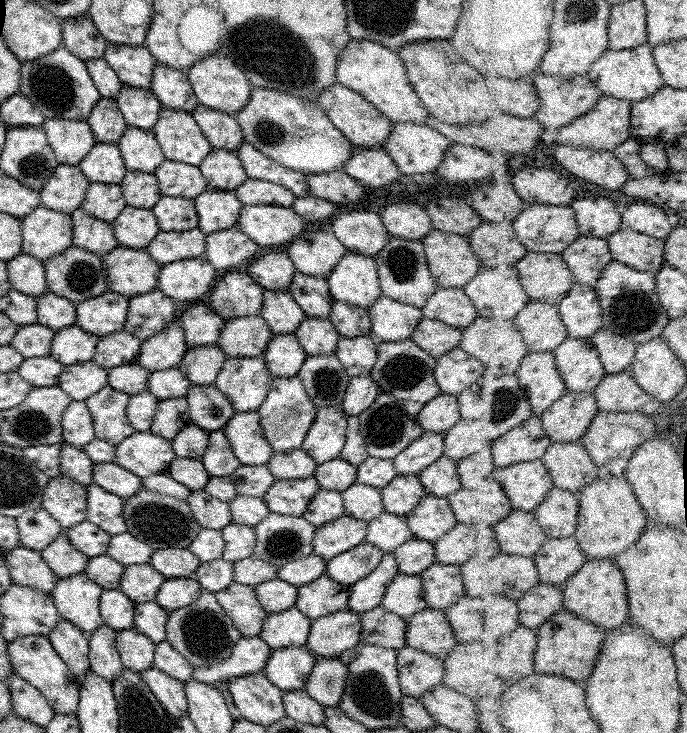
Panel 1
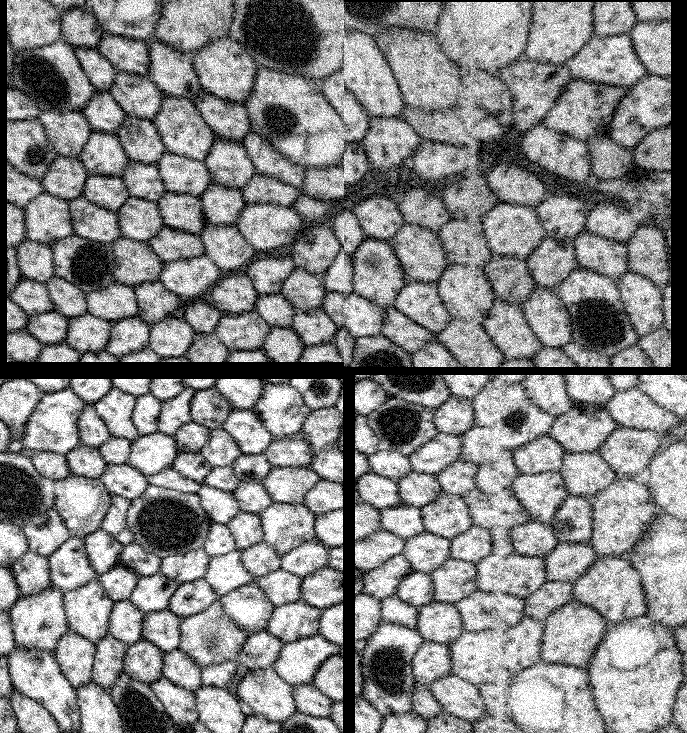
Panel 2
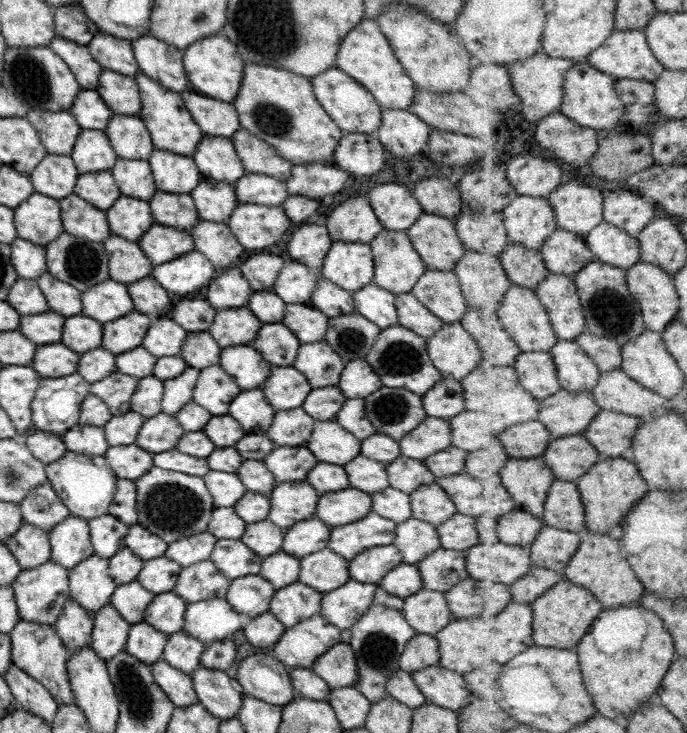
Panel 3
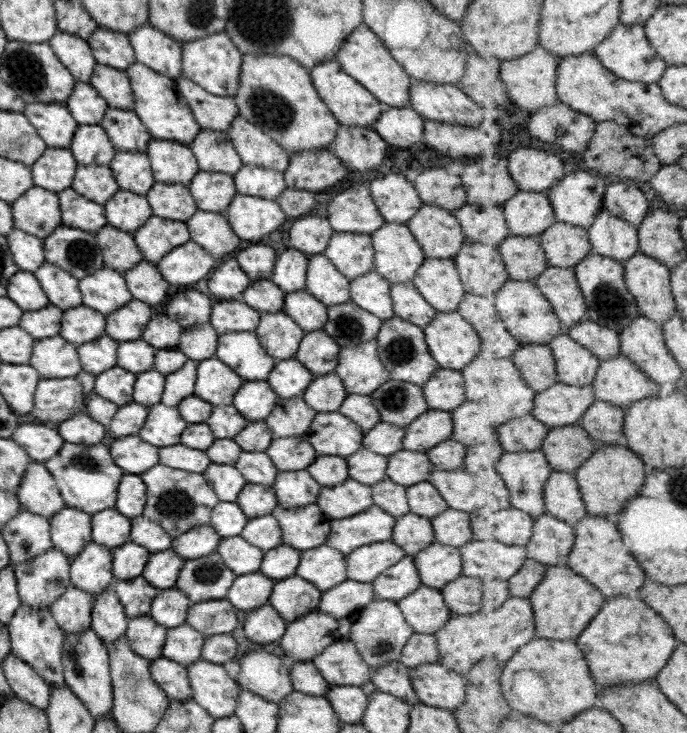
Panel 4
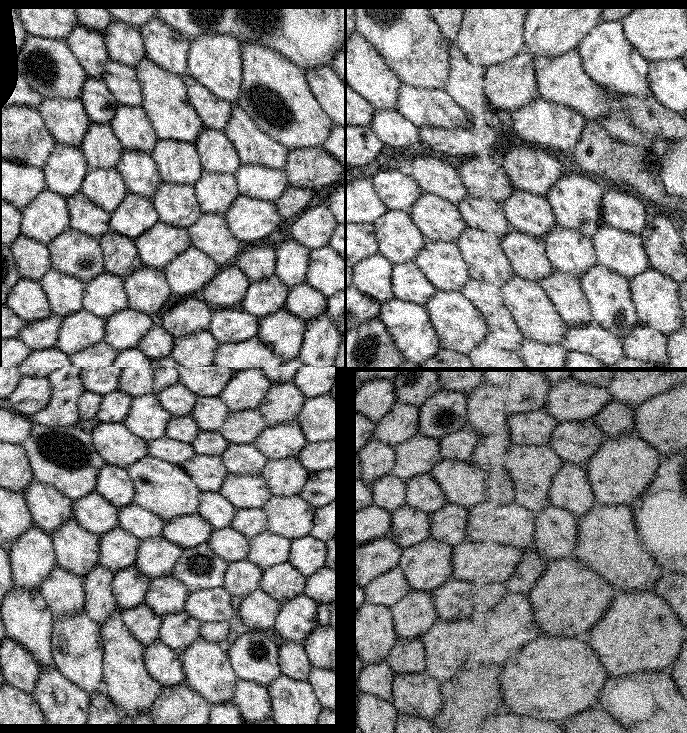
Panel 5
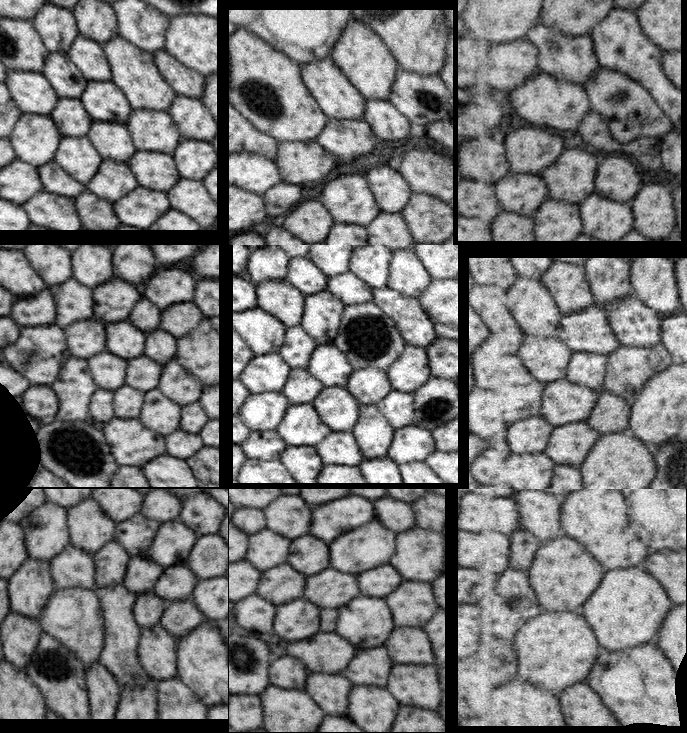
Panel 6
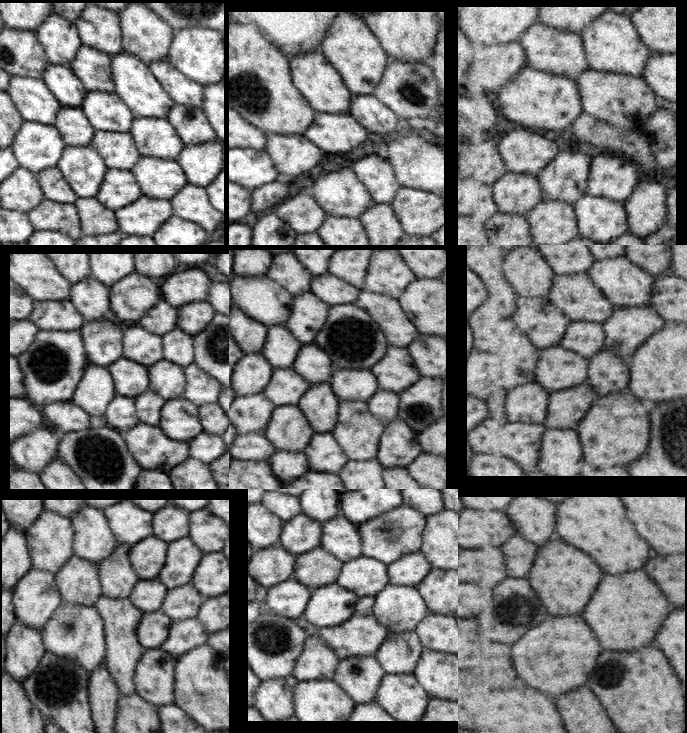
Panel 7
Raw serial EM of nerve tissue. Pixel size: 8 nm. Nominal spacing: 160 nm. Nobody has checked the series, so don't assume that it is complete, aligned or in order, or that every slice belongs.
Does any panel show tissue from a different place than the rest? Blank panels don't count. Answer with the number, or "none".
none

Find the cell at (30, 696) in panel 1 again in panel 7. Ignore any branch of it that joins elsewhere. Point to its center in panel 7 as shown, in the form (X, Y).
(24, 649)

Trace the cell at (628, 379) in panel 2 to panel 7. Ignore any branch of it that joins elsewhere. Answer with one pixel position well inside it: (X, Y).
(577, 295)

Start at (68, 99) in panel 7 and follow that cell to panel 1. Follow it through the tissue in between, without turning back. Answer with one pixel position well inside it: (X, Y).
(107, 125)

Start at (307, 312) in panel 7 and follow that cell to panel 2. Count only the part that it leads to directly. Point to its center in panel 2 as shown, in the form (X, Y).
(320, 389)

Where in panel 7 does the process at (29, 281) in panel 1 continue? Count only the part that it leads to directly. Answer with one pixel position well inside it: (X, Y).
(8, 226)

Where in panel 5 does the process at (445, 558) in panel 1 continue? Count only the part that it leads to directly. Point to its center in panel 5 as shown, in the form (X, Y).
(448, 523)

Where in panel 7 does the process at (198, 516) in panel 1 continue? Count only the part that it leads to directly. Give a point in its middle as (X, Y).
(228, 470)

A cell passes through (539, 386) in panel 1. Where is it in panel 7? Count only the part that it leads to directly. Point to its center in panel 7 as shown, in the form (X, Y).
(539, 317)

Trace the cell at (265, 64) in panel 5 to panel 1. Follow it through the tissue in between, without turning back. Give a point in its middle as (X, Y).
(290, 132)

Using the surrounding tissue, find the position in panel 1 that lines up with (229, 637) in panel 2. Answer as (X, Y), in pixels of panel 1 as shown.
(219, 632)

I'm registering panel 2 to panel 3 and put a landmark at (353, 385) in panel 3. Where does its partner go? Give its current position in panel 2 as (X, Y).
(364, 393)

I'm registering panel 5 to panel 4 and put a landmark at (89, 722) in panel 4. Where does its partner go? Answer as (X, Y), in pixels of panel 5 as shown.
(86, 719)

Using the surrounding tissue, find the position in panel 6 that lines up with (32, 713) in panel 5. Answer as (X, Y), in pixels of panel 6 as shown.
(32, 700)

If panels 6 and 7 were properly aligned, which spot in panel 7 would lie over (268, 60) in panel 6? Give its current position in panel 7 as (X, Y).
(260, 62)

